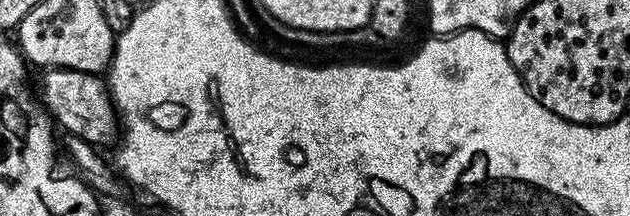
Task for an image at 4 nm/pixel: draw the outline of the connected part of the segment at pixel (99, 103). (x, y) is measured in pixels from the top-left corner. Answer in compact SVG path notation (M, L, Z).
M53 67L42 72L43 95L41 102L48 115L56 124L64 128L66 134L81 137L86 143L114 144L121 135L121 120L111 102L111 92L99 75L90 75L84 71L74 71L64 67Z

